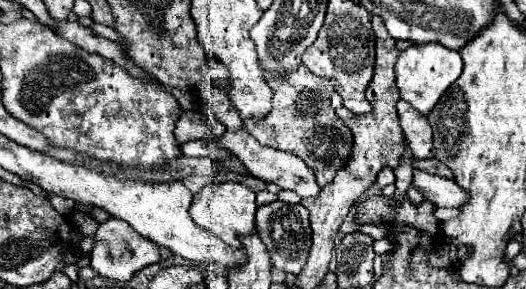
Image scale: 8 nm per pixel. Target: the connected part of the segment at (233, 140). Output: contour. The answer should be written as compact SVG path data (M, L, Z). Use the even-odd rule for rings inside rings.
M239 129L237 133L225 131L225 135L221 139L221 147L231 151L235 157L239 157L251 175L255 175L259 179L273 181L273 183L277 183L283 189L291 189L299 197L315 197L319 193L319 189L321 189L317 185L317 181L315 181L313 171L297 155L287 153L287 151L279 151L279 149L271 149L271 147L265 147L265 145L259 145L259 141L255 141L251 135L247 135L245 129Z

